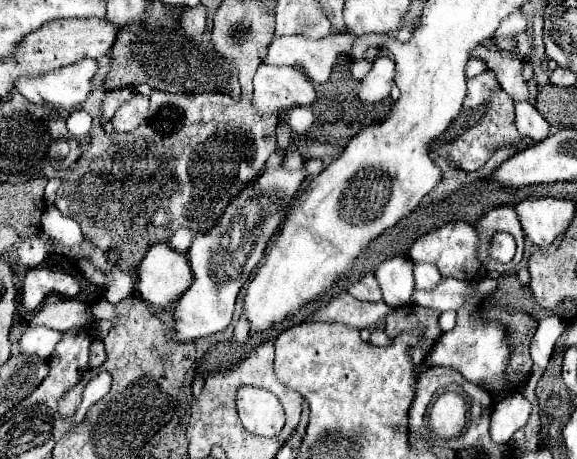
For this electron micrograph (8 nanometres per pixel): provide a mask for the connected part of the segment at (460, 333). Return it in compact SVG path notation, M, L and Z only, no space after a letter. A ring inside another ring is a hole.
M471 298L467 306L457 312L457 324L451 332L445 332L427 356L429 366L447 366L461 372L473 384L485 384L497 398L503 398L505 390L505 368L509 360L507 332L499 322L475 320L473 312L479 306L479 298Z

